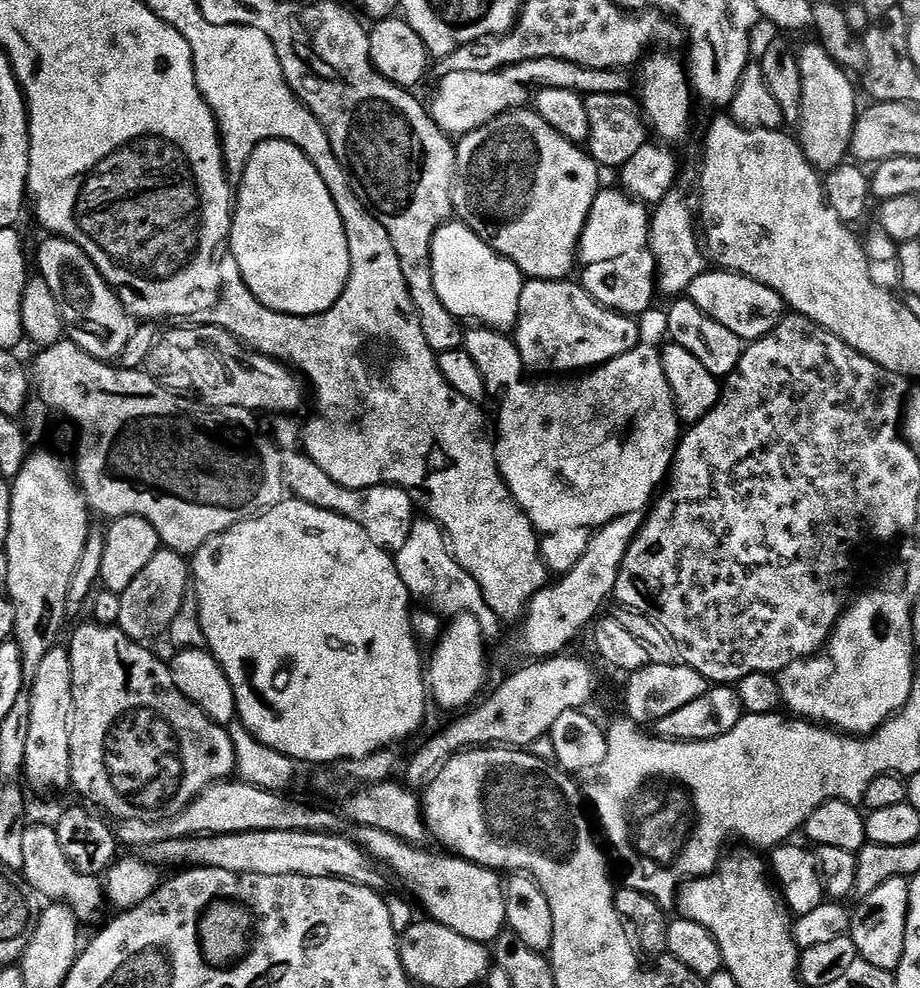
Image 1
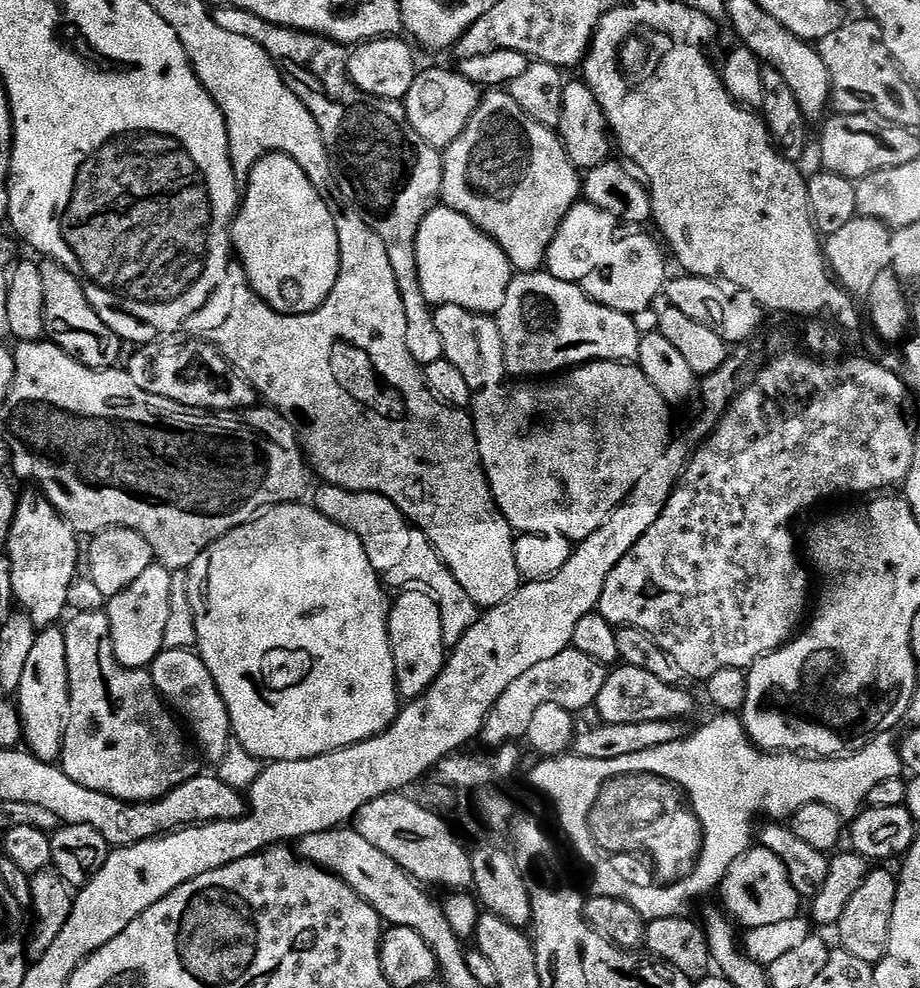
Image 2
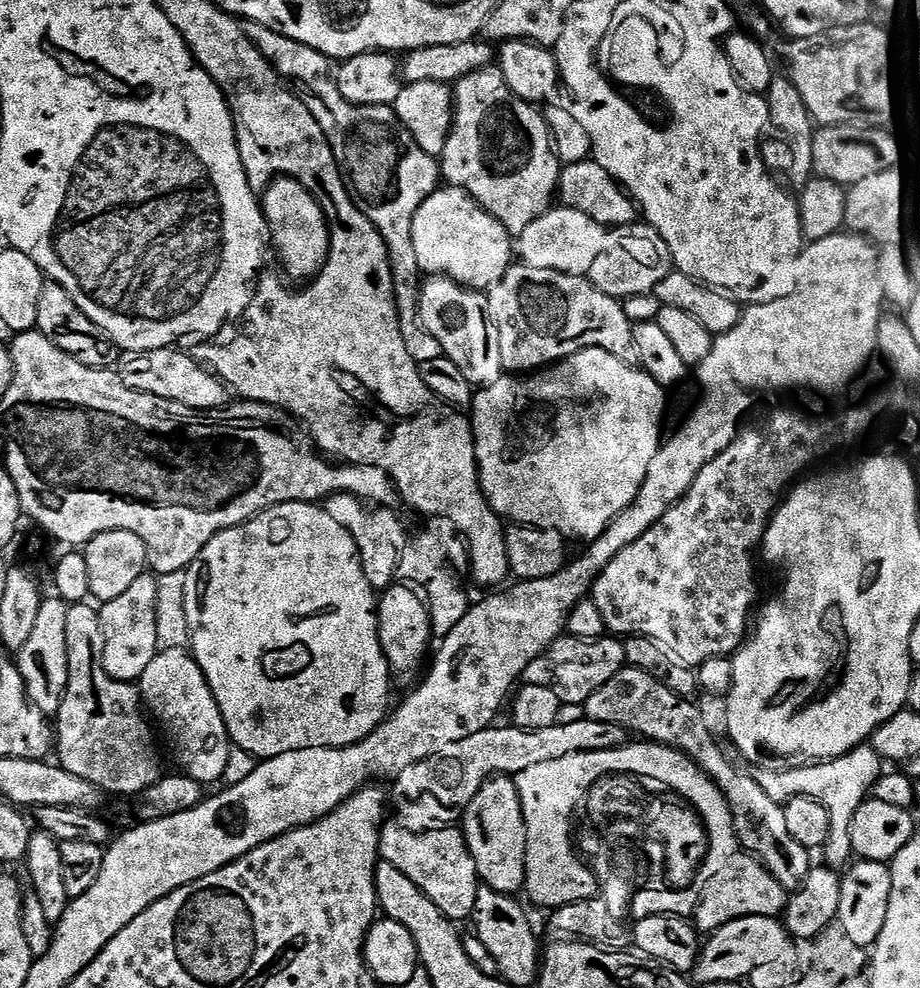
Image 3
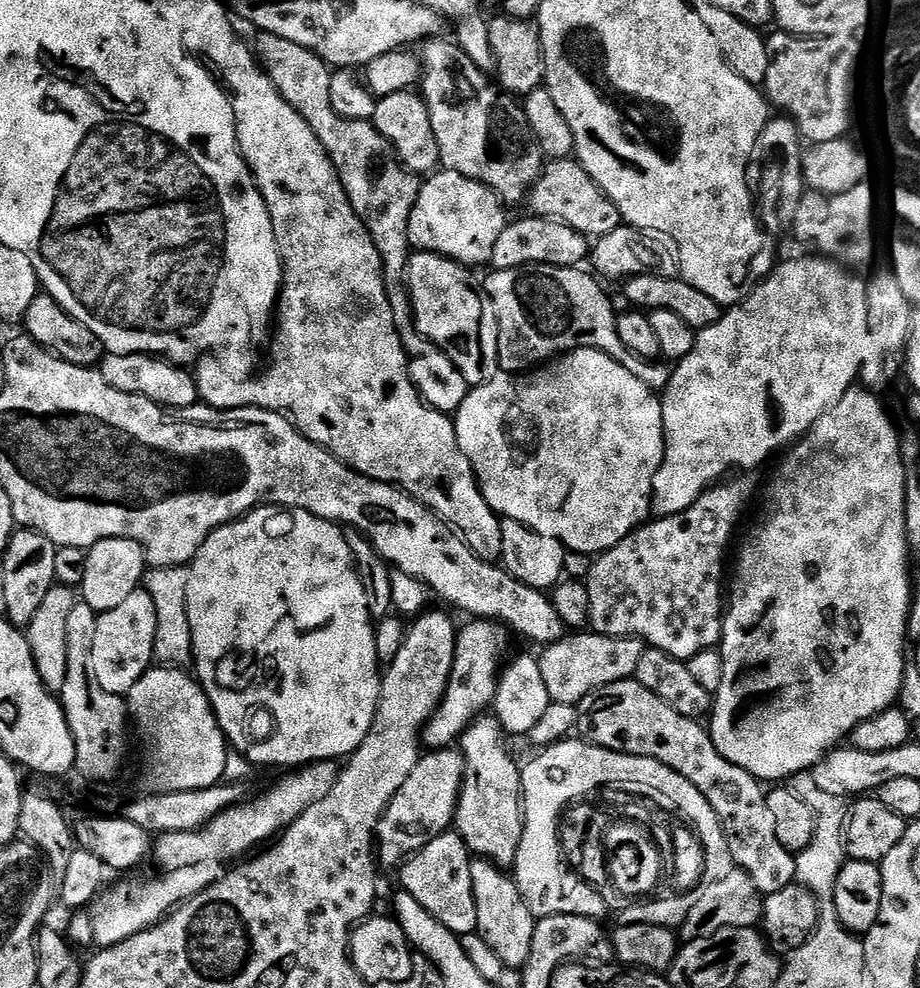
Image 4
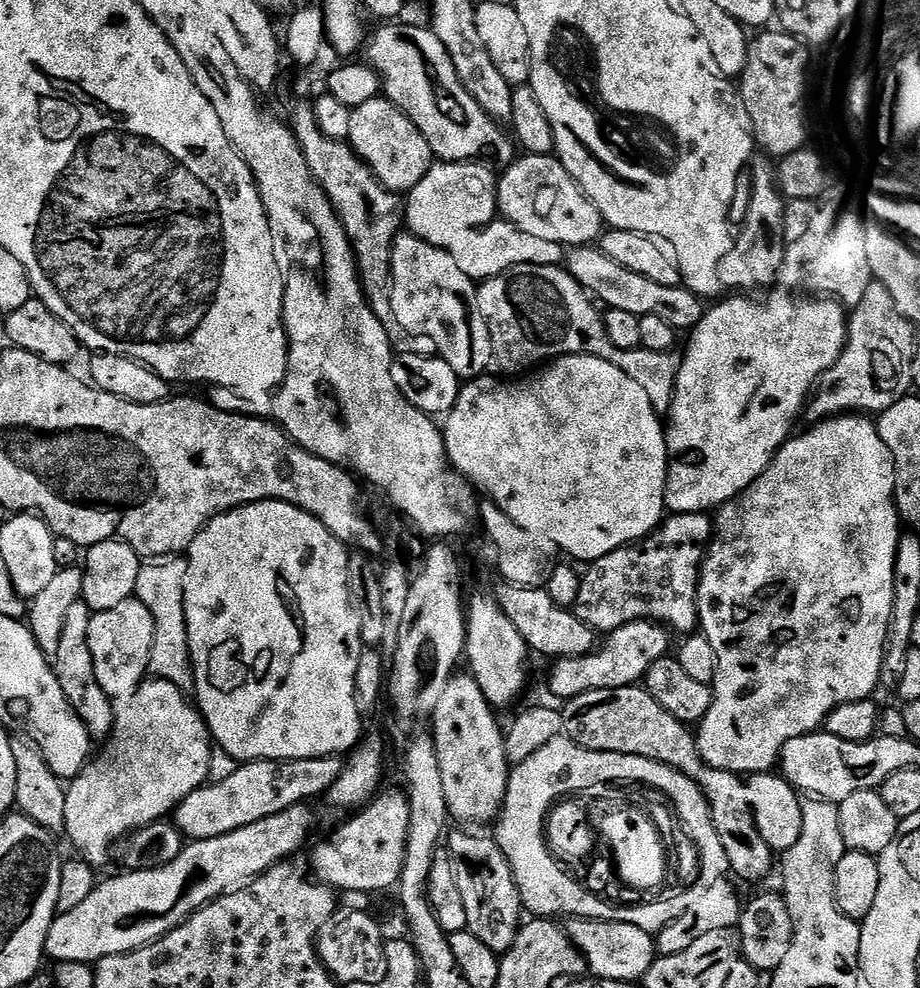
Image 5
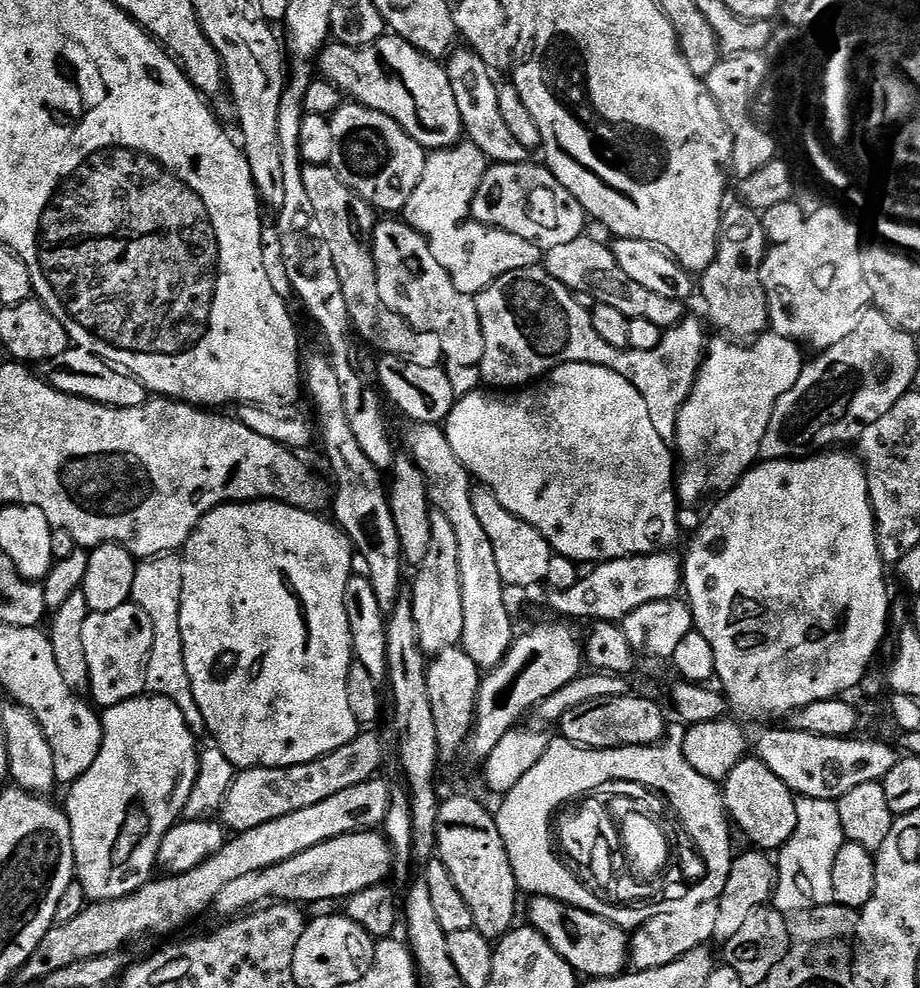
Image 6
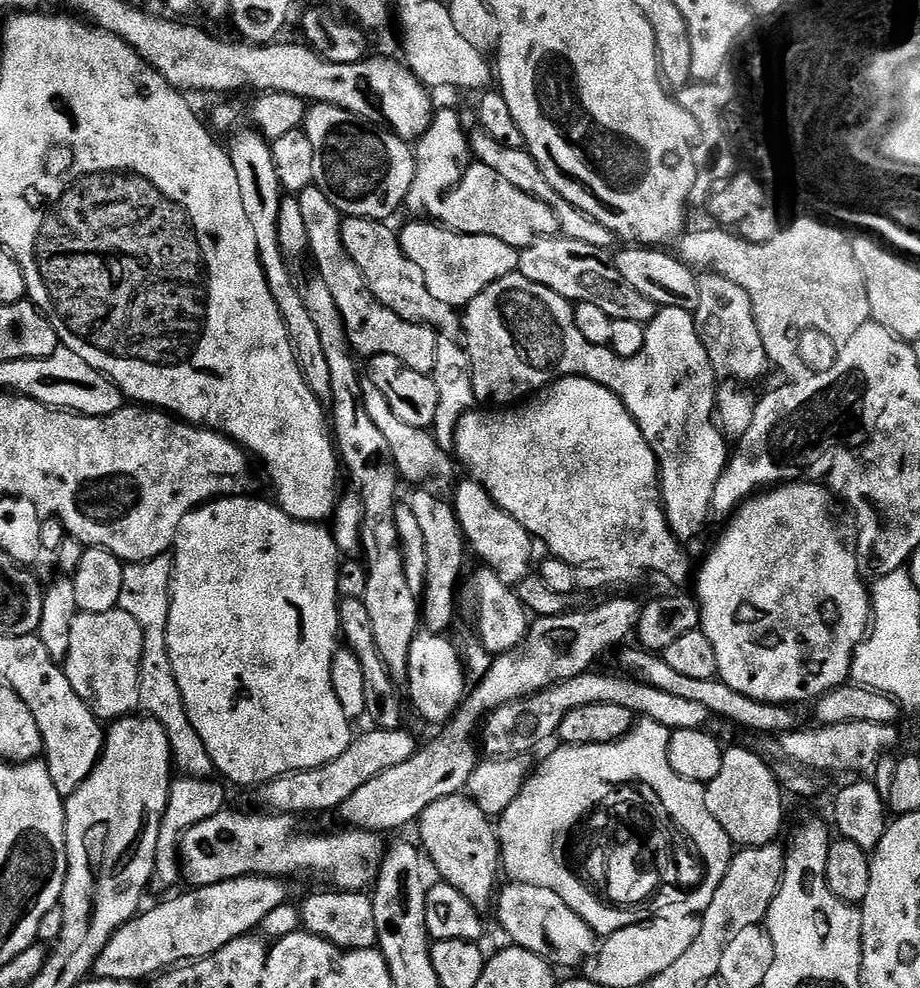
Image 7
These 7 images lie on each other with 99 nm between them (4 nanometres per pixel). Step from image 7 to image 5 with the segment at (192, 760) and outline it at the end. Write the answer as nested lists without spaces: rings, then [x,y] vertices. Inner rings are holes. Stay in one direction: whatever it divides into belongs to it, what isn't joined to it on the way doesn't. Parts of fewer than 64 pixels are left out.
[[[156,558],[151,562],[141,563],[134,596],[143,602],[146,610],[150,610],[154,617],[154,646],[150,650],[149,673],[157,680],[165,680],[178,686],[182,693],[192,694],[196,691],[196,672],[192,668],[184,605],[187,573],[188,561],[184,558]]]

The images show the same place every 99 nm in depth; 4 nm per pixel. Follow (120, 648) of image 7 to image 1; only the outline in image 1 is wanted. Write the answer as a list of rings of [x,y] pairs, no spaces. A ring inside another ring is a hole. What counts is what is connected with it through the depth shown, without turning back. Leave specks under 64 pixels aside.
[[[161,550],[155,552],[150,558],[150,562],[146,562],[146,566],[142,566],[142,570],[138,574],[138,578],[134,578],[134,582],[130,582],[130,586],[126,586],[124,592],[119,593],[120,605],[118,606],[118,618],[116,624],[124,631],[124,635],[130,640],[137,642],[152,642],[155,636],[163,637],[169,626],[174,622],[176,616],[181,615],[184,604],[184,595],[190,592],[190,564],[181,553],[169,552]]]

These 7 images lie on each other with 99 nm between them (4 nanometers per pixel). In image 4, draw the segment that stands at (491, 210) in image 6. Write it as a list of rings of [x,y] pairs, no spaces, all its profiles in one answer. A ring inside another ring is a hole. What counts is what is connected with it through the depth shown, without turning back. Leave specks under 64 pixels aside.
[[[575,158],[553,160],[543,165],[536,183],[526,197],[526,204],[532,207],[531,215],[542,220],[556,220],[581,232],[589,238],[606,236],[622,227],[620,211],[610,198],[586,174],[584,167]]]

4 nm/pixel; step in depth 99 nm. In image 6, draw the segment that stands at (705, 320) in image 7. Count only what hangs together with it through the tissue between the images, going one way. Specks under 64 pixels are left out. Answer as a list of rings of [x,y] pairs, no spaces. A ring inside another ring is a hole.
[[[750,207],[741,209],[733,224],[723,225],[722,235],[716,245],[716,257],[699,277],[698,288],[704,291],[704,304],[708,307],[713,326],[721,328],[724,331],[721,333],[744,342],[767,333],[770,328],[767,294],[759,278],[770,241],[761,217]]]

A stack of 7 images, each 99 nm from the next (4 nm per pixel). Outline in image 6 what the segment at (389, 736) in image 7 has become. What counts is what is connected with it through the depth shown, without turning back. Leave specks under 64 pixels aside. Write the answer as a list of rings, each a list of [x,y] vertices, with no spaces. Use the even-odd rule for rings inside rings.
[[[360,730],[354,739],[346,742],[346,746],[338,746],[338,750],[314,762],[285,768],[245,768],[235,773],[232,785],[224,796],[224,803],[218,809],[219,823],[233,833],[254,830],[254,826],[262,826],[262,822],[286,818],[286,814],[314,806],[349,786],[358,786],[358,782],[373,779],[383,764],[383,742],[372,730]]]

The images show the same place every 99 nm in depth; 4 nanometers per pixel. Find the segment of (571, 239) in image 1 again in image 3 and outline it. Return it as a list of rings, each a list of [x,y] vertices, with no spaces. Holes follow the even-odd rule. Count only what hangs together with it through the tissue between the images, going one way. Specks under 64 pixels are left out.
[[[498,66],[479,68],[455,81],[452,130],[444,141],[444,151],[438,163],[443,179],[451,187],[466,190],[513,234],[526,230],[534,218],[553,207],[554,197],[560,187],[562,165],[552,146],[552,135],[548,133],[543,111],[535,103],[515,96]]]

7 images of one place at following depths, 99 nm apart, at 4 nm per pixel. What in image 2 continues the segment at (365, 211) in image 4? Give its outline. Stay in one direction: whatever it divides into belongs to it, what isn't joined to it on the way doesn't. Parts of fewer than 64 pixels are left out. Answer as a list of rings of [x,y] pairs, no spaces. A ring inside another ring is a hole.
[[[222,6],[218,10],[215,9],[214,15],[218,26],[222,26],[224,30],[257,40],[272,55],[277,65],[293,81],[296,79],[308,91],[307,106],[322,130],[322,138],[328,147],[329,156],[332,157],[343,183],[350,192],[352,187],[351,195],[355,203],[374,217],[371,221],[372,228],[380,235],[386,246],[386,254],[390,257],[390,266],[393,267],[394,278],[398,282],[398,292],[402,294],[402,304],[406,306],[406,342],[410,346],[410,354],[421,366],[445,359],[442,336],[435,325],[435,311],[422,290],[416,253],[418,230],[426,214],[437,207],[442,196],[444,158],[441,149],[435,148],[426,138],[422,138],[422,134],[418,134],[401,101],[366,93],[355,84],[348,74],[349,53],[345,45],[323,34],[277,26],[269,20],[256,16],[247,8]]]

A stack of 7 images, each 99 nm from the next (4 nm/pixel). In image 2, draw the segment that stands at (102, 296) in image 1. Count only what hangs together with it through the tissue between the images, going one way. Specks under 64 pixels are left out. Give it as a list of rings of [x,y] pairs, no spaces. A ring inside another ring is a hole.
[[[45,259],[40,264],[40,269],[42,270],[42,292],[46,294],[44,330],[47,339],[57,344],[64,352],[69,352],[75,360],[82,361],[88,368],[117,367],[121,363],[122,341],[99,317],[93,301],[88,300],[83,286],[80,285],[81,277],[72,272],[69,267],[50,259]]]

